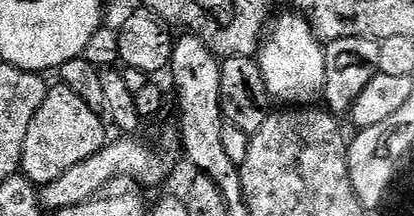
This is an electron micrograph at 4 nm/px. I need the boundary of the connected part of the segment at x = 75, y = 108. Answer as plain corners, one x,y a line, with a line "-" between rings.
56,86
48,90
45,101
41,101
41,109
37,109
33,121
29,121
29,133
25,133
21,175
36,185
57,181
61,173
96,155
109,139
103,128
104,116
93,113
72,89

